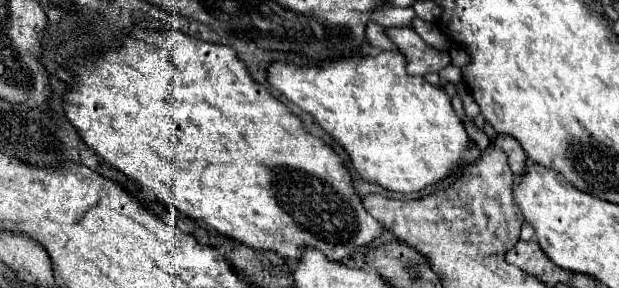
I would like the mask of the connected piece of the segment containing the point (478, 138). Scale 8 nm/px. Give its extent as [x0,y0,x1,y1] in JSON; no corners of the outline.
[465,119,489,152]

